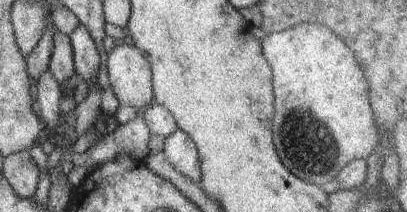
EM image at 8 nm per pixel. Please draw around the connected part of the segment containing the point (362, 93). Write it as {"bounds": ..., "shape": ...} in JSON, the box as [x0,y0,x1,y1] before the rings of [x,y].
{"bounds":[261,23,379,187],"shape":[[[304,23],[284,32],[272,32],[261,41],[262,56],[274,75],[272,135],[282,164],[289,173],[323,187],[353,160],[364,159],[379,149],[379,130],[370,105],[370,87],[352,51],[324,25]]]}

